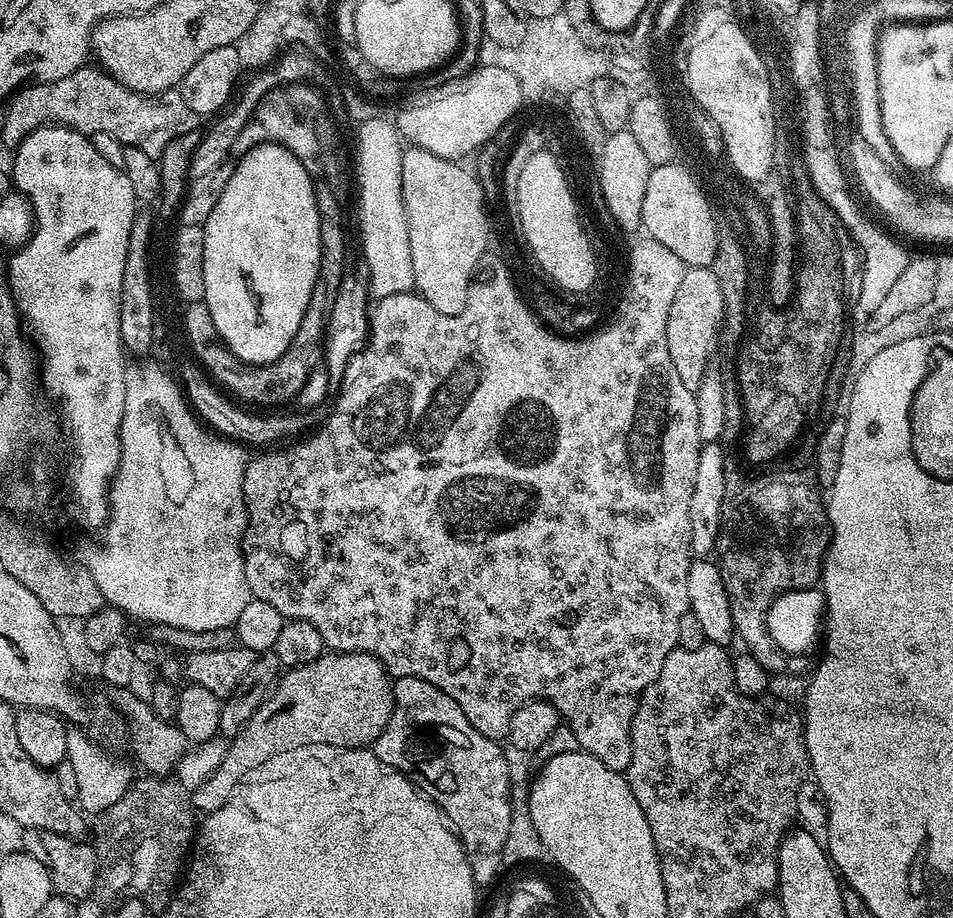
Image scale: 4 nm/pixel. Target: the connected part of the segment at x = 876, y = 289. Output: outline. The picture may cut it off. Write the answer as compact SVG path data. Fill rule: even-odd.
M816 148L816 152L812 152L812 160L808 160L808 164L812 164L812 179L816 181L816 191L821 194L822 202L826 202L826 206L830 206L830 210L834 210L836 217L840 219L843 231L852 235L854 243L860 247L860 252L864 255L864 273L860 276L860 293L856 296L856 305L851 305L850 316L860 322L866 322L870 318L870 314L874 314L874 310L878 310L878 306L882 303L882 298L886 298L886 293L894 287L894 282L898 282L898 278L902 278L902 274L906 270L910 259L910 253L899 244L899 239L895 235L891 235L888 240L880 240L880 236L876 236L877 225L871 220L869 213L861 208L857 198L852 197L852 192L848 189L848 180L844 177L844 167L842 160L832 160L832 156L837 152L833 149L830 152L820 152L820 148Z

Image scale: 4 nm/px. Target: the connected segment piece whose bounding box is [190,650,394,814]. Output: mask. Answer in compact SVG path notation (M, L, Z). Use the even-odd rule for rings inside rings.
M325 651L323 656L314 658L314 662L306 662L306 666L287 669L276 682L271 694L254 710L254 718L246 722L244 729L231 737L226 758L218 765L218 770L202 782L202 786L191 789L192 807L197 813L207 814L226 806L231 796L249 779L255 768L263 766L267 760L280 756L283 752L292 752L295 748L316 748L324 744L329 748L368 748L375 745L376 739L386 730L386 722L390 722L390 714L394 710L393 681L388 671L370 654L361 652Z

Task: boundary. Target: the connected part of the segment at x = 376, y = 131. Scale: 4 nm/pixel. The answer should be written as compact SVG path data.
M384 116L362 121L356 130L356 184L360 187L360 240L368 263L367 287L376 298L413 291L410 234L402 202L402 137L395 123Z

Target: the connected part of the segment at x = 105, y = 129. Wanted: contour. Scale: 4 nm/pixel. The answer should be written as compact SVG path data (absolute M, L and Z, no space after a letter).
M96 66L79 68L74 70L74 74L58 78L54 82L27 85L9 99L3 112L4 140L9 146L22 143L30 133L46 124L60 124L64 128L73 128L89 138L101 132L110 134L124 147L137 147L138 150L155 158L162 154L162 150L166 150L166 146L170 146L170 142L174 142L174 138L178 138L178 134L194 132L198 128L198 117L194 110L190 110L190 106L186 106L186 100L182 98L180 91L171 90L152 95L136 93Z

